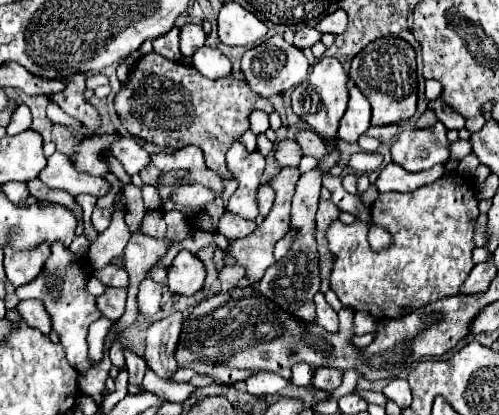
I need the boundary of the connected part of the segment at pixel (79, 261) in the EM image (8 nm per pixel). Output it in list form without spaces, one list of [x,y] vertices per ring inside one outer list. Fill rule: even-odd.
[[[54,242],[50,260],[44,264],[42,272],[30,284],[16,288],[16,296],[20,300],[36,298],[36,300],[44,302],[44,306],[52,318],[54,330],[58,334],[62,334],[62,346],[66,350],[68,362],[78,372],[84,372],[92,366],[88,362],[88,340],[86,340],[86,336],[88,336],[88,326],[100,318],[100,312],[96,308],[96,298],[86,292],[88,280],[90,280],[90,272],[84,268],[84,258],[80,254],[74,254],[62,242]]]

